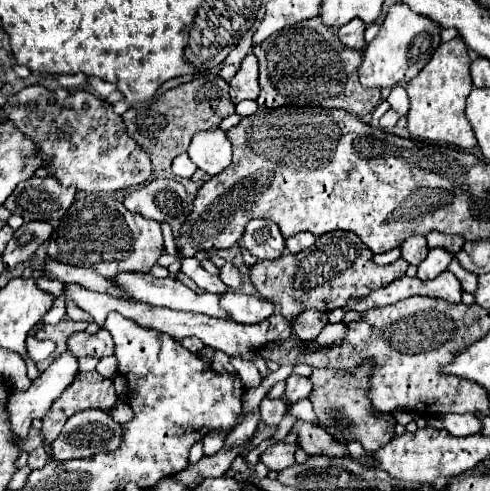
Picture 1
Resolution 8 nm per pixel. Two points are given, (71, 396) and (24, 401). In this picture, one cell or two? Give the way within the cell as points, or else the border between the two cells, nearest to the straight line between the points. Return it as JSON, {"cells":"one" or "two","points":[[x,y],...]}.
{"cells":"two","points":[[42,419],[49,411],[51,404],[73,382],[80,372]]}

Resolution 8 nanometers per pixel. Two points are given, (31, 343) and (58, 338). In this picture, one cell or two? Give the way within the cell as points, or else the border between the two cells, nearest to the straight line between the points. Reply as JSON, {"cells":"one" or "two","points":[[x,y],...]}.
{"cells":"two","points":[[35,336],[37,340],[52,340],[56,344],[53,354],[47,360],[36,364]]}

